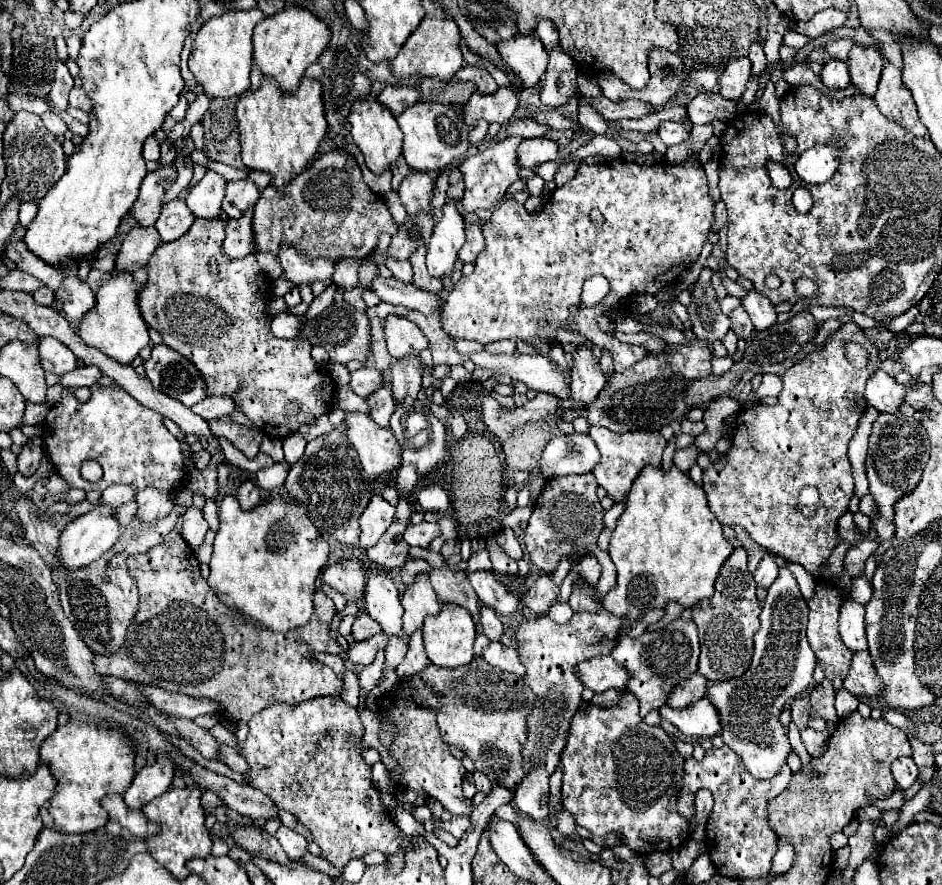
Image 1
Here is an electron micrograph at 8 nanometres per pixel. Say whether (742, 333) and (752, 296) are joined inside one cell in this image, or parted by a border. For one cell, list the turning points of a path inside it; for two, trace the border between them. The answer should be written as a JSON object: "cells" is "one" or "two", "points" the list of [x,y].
{"cells":"two","points":[[742,306],[742,308],[749,314],[749,317],[751,317],[751,321],[753,322],[755,331]]}

